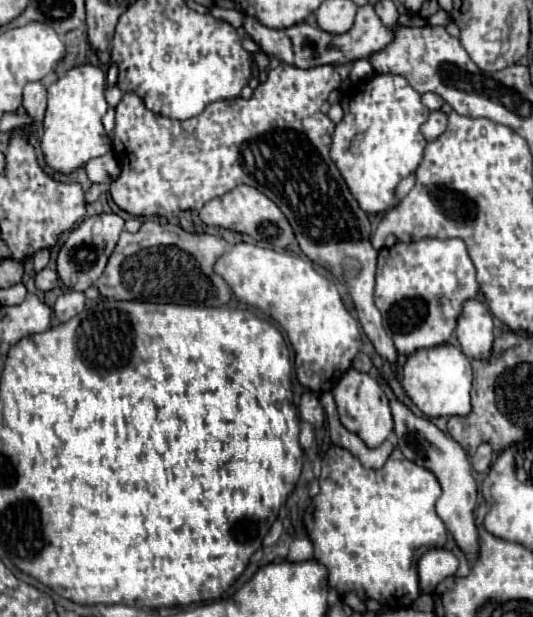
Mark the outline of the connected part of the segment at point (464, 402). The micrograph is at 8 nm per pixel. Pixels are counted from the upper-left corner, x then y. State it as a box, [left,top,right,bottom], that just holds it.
[401,344,471,418]

